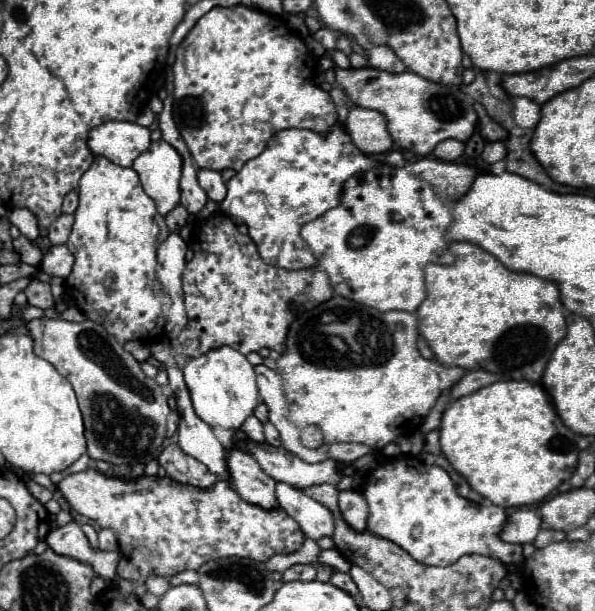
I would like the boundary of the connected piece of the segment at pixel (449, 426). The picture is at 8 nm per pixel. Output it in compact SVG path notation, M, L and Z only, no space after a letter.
M501 380L485 386L469 396L455 400L443 412L445 424L441 420L439 432L443 434L443 454L451 466L469 482L469 486L483 498L497 506L529 506L545 500L563 480L571 478L579 448L577 434L573 434L557 416L555 406L547 390L529 380Z

